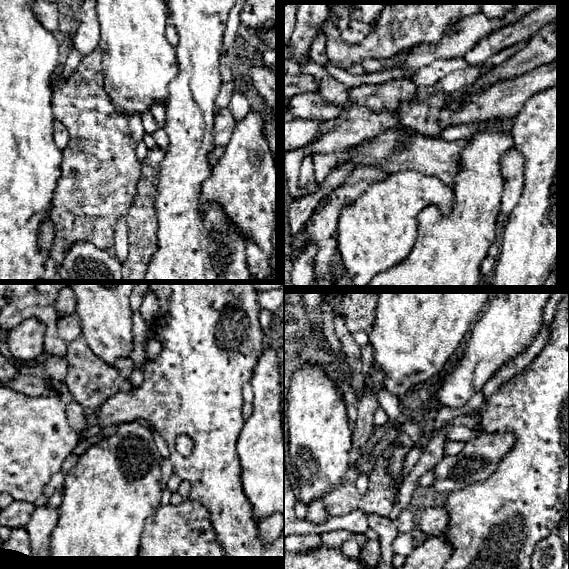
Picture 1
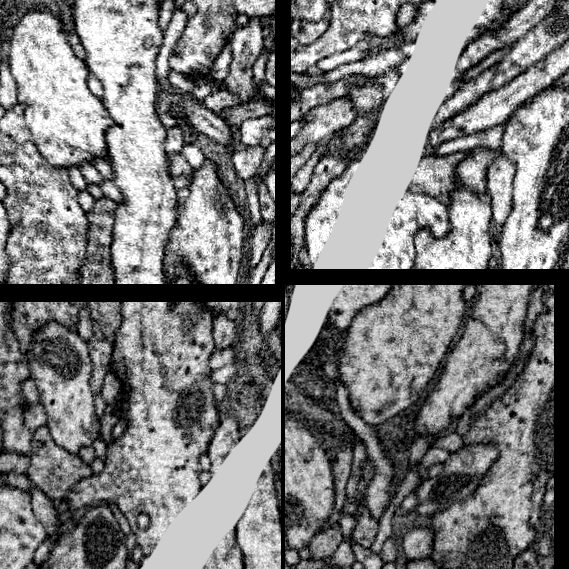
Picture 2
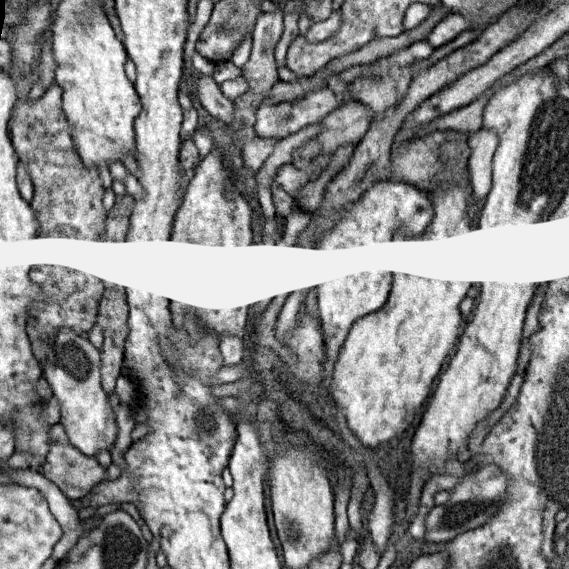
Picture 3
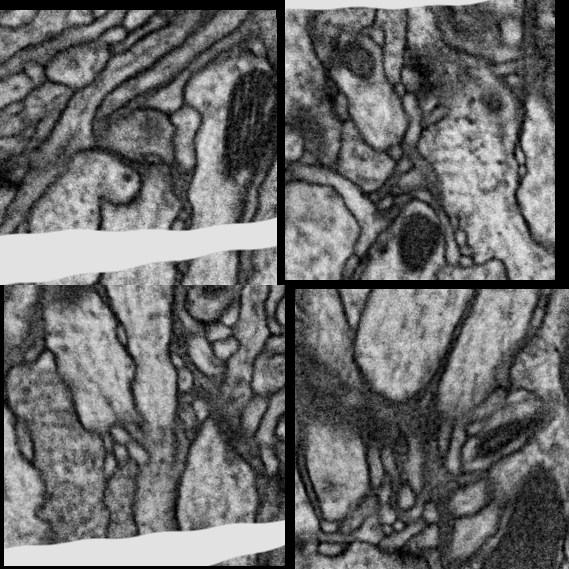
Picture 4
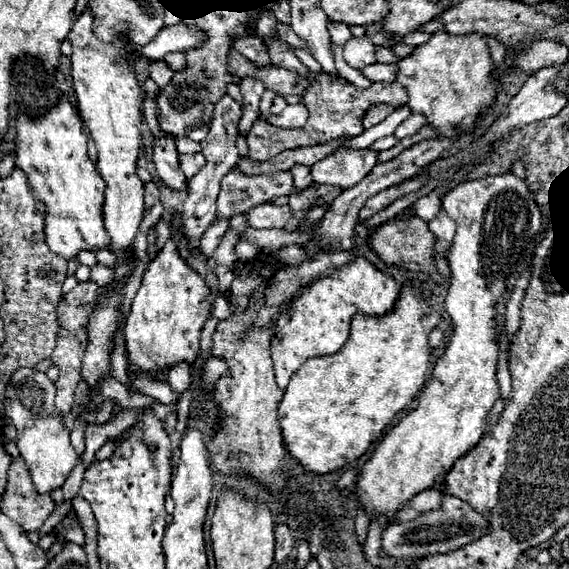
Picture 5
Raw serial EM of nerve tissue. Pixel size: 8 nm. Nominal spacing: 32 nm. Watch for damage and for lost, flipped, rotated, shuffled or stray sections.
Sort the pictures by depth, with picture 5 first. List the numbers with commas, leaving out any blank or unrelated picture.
5, 4, 3, 2, 1

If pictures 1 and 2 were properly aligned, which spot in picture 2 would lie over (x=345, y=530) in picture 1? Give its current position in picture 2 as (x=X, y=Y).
(x=334, y=566)

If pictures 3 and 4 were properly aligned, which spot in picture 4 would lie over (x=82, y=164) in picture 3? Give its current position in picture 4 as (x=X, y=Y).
(x=80, y=423)

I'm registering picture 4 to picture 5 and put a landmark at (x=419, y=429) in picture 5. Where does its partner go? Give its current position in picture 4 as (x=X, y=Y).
(x=478, y=334)

